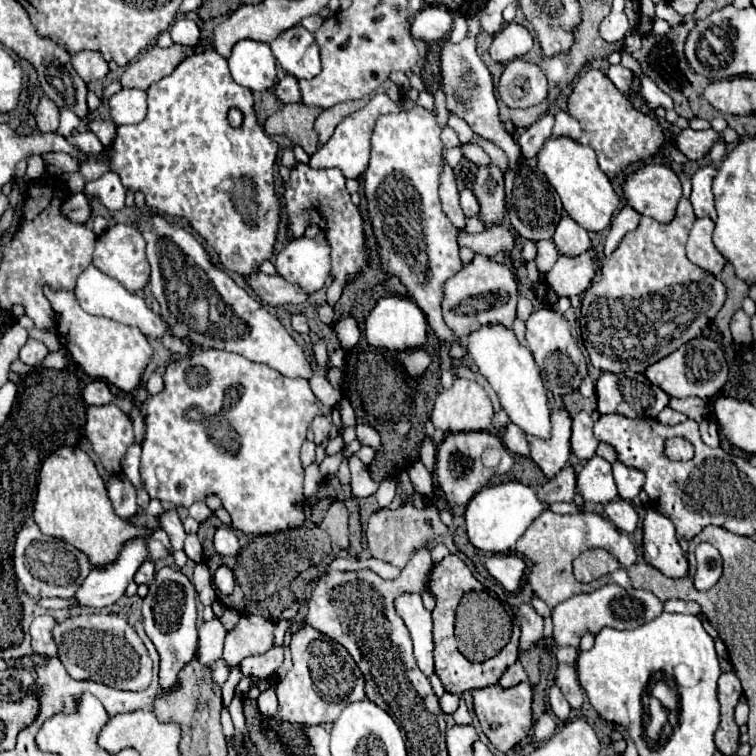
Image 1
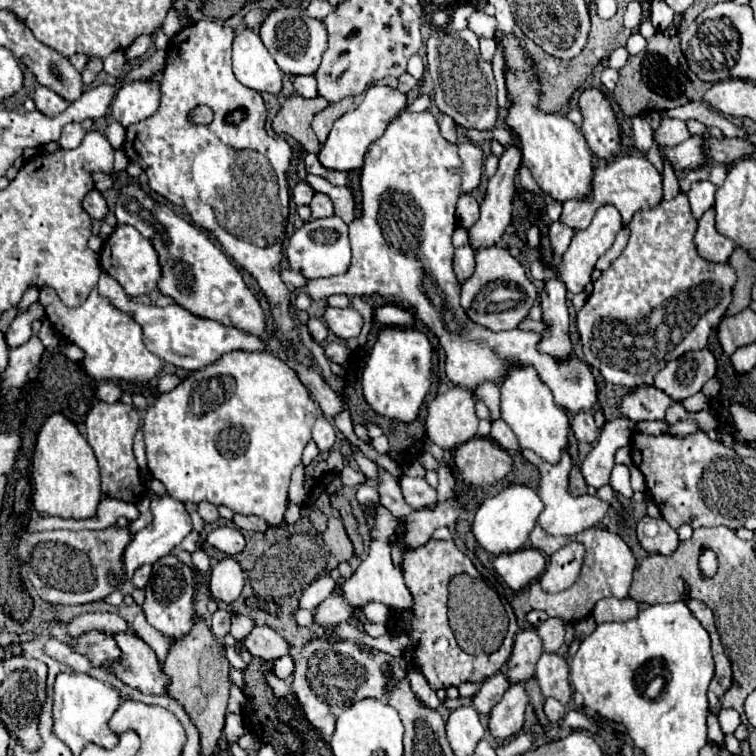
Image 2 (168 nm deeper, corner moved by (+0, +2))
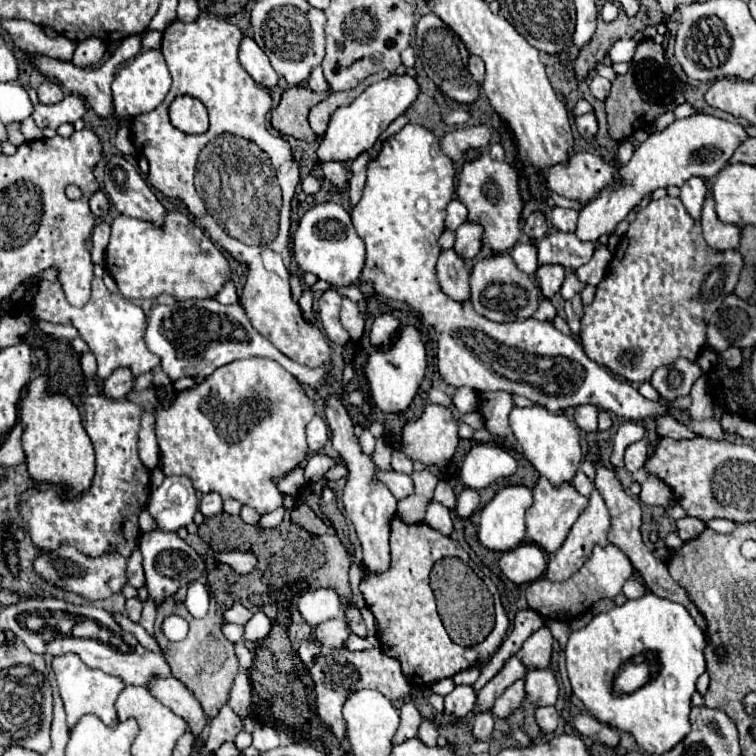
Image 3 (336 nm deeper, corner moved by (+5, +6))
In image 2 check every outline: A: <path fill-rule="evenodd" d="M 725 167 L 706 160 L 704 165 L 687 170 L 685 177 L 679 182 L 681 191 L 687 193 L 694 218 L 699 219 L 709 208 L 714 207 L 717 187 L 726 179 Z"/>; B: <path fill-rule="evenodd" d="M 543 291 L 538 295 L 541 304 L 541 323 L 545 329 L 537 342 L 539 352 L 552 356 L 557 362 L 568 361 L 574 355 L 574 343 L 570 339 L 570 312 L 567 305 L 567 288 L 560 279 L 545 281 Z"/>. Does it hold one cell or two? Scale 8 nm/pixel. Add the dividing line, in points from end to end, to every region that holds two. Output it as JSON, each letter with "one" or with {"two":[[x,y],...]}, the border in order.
{"A":{"two":[[717,186],[705,178],[693,181],[689,185],[687,193]]},"B":"one"}

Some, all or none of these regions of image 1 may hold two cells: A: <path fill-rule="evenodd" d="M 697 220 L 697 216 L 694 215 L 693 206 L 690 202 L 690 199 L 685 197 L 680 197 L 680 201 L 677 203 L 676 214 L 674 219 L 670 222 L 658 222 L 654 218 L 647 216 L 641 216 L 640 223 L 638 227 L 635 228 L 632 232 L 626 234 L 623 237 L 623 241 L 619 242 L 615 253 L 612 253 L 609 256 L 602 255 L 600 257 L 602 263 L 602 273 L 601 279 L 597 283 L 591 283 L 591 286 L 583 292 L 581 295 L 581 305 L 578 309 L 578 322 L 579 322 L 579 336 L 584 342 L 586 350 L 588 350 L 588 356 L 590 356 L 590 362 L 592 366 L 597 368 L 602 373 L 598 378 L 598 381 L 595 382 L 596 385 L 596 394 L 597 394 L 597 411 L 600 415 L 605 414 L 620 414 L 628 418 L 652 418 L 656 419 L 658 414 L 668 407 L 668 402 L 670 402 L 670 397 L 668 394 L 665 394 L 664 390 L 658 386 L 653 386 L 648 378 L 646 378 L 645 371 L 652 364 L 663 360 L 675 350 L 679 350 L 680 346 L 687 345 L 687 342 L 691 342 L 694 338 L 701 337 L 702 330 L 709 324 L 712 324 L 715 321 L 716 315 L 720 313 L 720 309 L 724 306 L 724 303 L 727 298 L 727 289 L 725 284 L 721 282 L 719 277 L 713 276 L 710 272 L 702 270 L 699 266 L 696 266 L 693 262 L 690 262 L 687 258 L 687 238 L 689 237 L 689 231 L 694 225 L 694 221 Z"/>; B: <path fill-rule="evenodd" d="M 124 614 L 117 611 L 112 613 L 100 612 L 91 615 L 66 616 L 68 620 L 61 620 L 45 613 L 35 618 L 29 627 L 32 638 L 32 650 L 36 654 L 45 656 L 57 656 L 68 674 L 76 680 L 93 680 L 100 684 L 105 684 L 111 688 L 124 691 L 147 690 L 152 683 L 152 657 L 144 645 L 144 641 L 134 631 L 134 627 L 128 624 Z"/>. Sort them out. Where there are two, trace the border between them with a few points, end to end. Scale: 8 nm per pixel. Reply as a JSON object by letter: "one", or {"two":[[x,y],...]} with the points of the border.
{"A":{"two":[[602,373],[604,371],[619,373],[631,370],[644,374]]},"B":{"two":[[58,619],[52,630],[57,654]]}}

